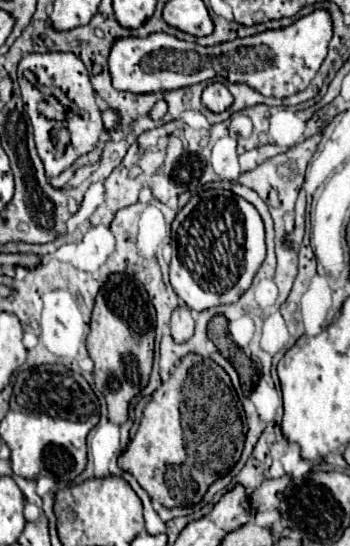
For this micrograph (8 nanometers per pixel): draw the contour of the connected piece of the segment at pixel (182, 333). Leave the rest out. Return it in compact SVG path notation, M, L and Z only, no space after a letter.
M180 305L172 311L172 319L170 319L170 329L172 329L172 337L178 343L184 343L186 339L192 337L194 333L194 317L192 311L186 305Z

